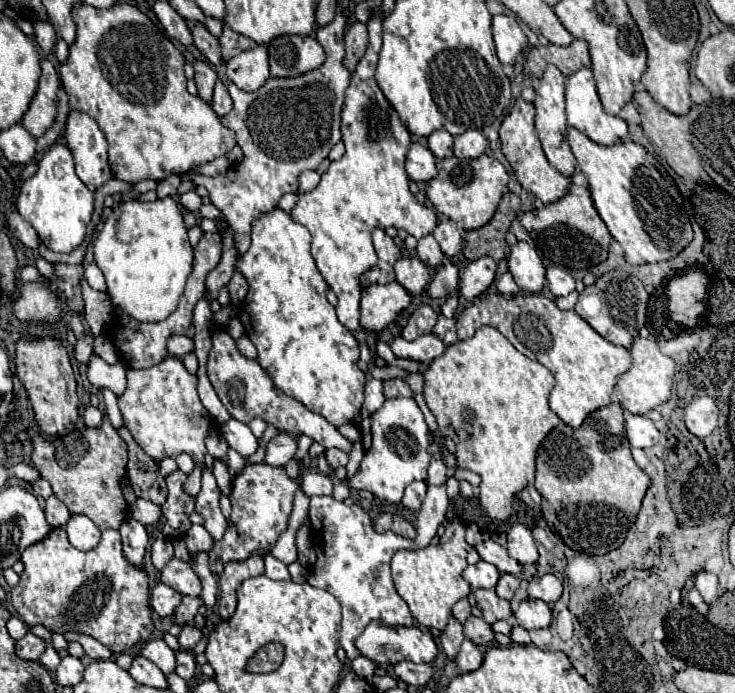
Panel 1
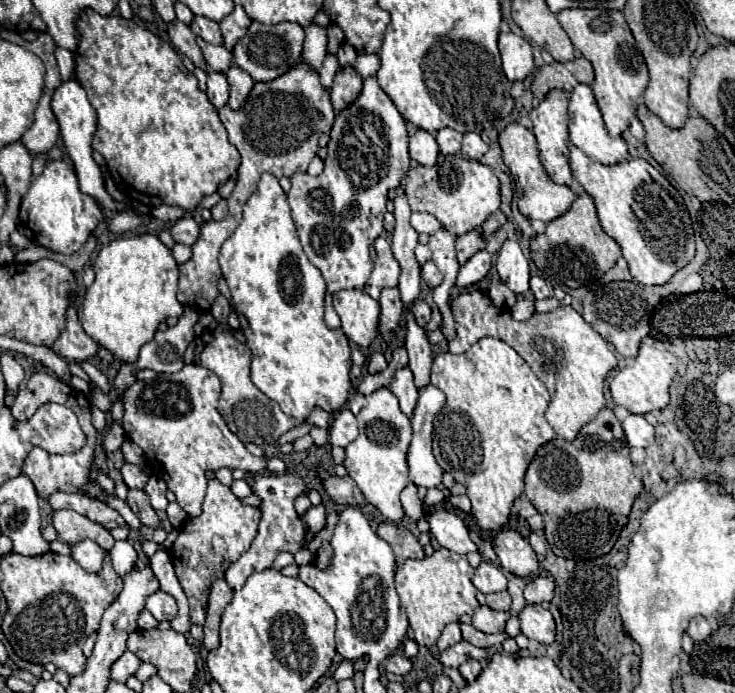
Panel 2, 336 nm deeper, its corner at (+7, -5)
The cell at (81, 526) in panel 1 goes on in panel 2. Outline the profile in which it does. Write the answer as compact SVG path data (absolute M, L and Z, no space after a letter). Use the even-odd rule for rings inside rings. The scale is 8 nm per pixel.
M80 540L76 544L70 544L72 558L88 572L100 572L102 568L102 556L104 550L94 540Z

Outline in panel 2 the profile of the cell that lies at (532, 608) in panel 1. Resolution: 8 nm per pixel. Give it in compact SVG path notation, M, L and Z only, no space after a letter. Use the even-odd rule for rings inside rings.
M528 604L520 612L520 628L522 634L530 640L538 640L542 644L552 644L556 636L556 626L550 610L542 608L540 604Z

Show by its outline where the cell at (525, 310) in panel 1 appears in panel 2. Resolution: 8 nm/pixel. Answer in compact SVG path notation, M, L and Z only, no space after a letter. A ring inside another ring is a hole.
M470 290L454 298L450 308L456 320L456 338L450 340L450 352L462 354L484 336L504 340L512 346L532 368L532 372L546 384L552 398L546 410L546 420L558 438L568 442L574 440L578 430L586 422L594 420L604 408L604 380L616 366L616 358L608 348L608 342L592 330L592 326L586 324L572 306L560 306L548 314L534 314L526 322L518 322L508 310L494 306L486 294L480 290Z

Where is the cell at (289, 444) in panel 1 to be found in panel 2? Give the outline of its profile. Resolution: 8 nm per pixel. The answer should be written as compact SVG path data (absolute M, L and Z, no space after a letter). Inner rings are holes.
M188 364L176 374L158 374L150 382L136 380L124 394L126 436L134 440L134 444L146 450L152 474L162 478L168 484L168 490L176 494L176 500L186 512L188 520L192 520L192 516L200 516L200 508L206 494L206 470L218 470L222 466L228 466L228 468L242 468L246 472L256 474L256 472L264 472L268 462L264 456L252 456L244 448L244 444L230 432L216 410L218 398L220 398L220 378L214 372L208 372L208 368L200 364Z

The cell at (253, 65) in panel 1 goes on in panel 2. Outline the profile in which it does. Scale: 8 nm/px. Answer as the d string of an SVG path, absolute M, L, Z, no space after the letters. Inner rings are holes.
M232 64L232 66L228 68L226 80L228 80L228 84L230 84L230 102L228 102L228 106L230 106L232 110L236 110L236 108L240 108L240 106L244 104L246 96L250 94L250 90L252 90L252 86L254 86L254 80L252 80L252 76L248 76L248 72L244 72L244 70L242 70L240 66L236 66L236 64Z

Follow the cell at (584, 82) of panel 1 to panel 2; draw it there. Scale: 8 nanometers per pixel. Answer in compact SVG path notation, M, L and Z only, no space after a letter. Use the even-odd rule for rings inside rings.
M578 84L572 94L568 105L568 130L569 130L569 147L570 144L578 146L582 152L586 152L592 160L600 162L600 164L618 164L624 158L628 158L628 150L626 150L626 142L622 138L612 138L604 126L602 114L598 110L598 104L594 100L592 88L588 84Z

